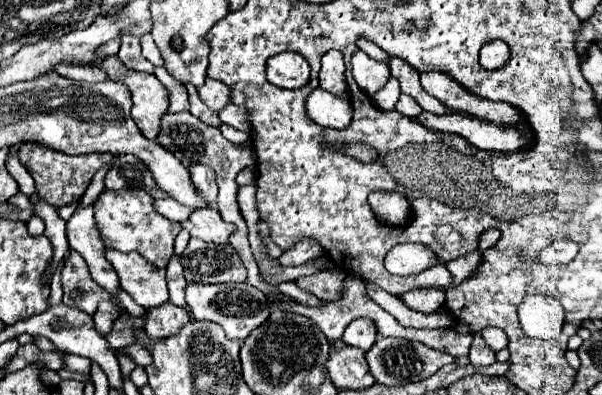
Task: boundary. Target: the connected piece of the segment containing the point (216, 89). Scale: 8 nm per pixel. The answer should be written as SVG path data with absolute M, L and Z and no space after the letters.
M206 77L205 83L198 88L198 93L201 101L213 111L221 111L231 101L231 89L225 83L210 77Z

